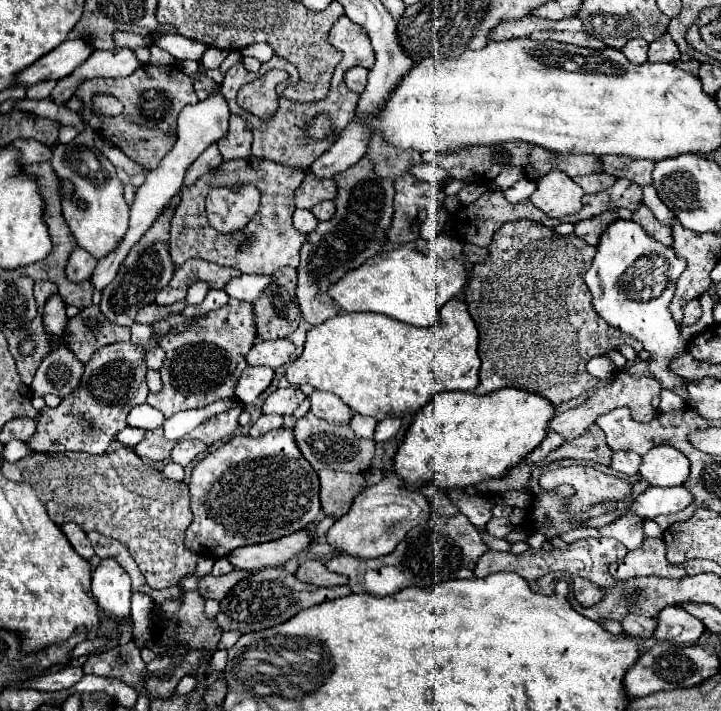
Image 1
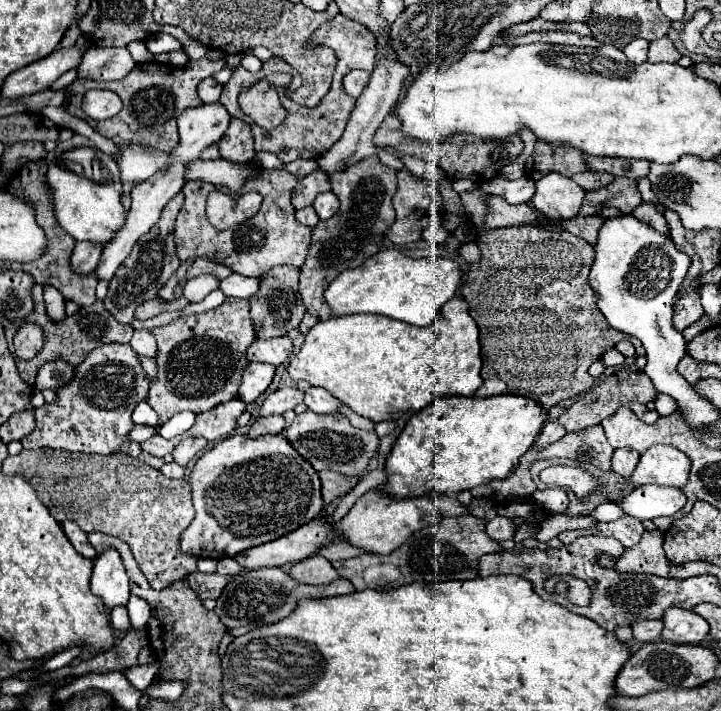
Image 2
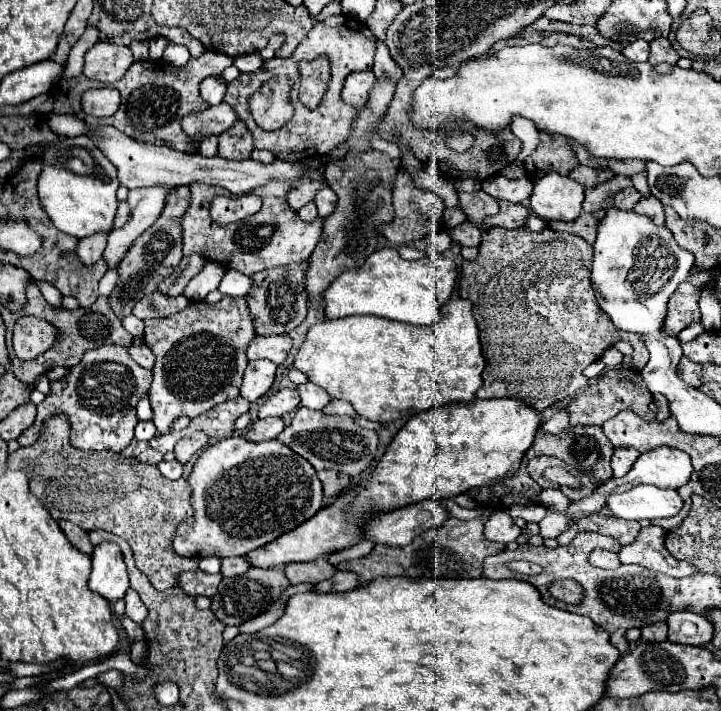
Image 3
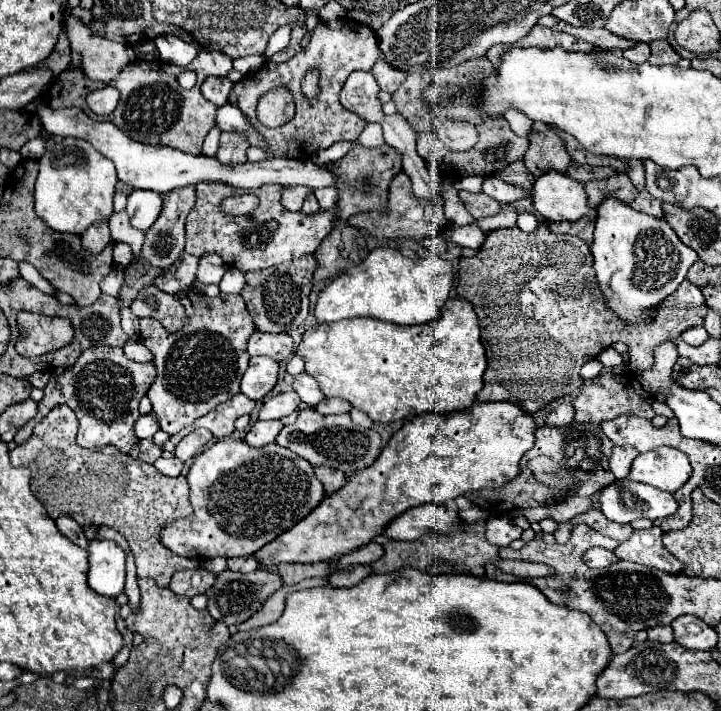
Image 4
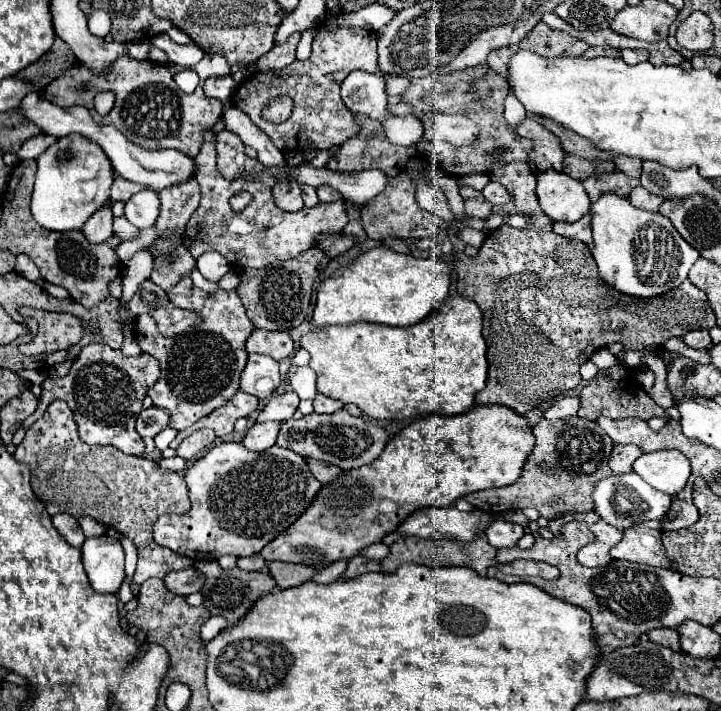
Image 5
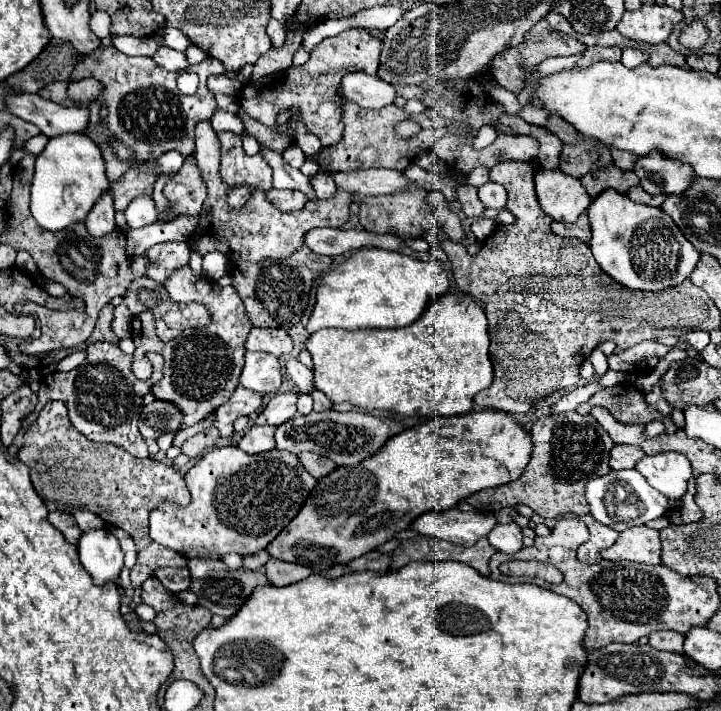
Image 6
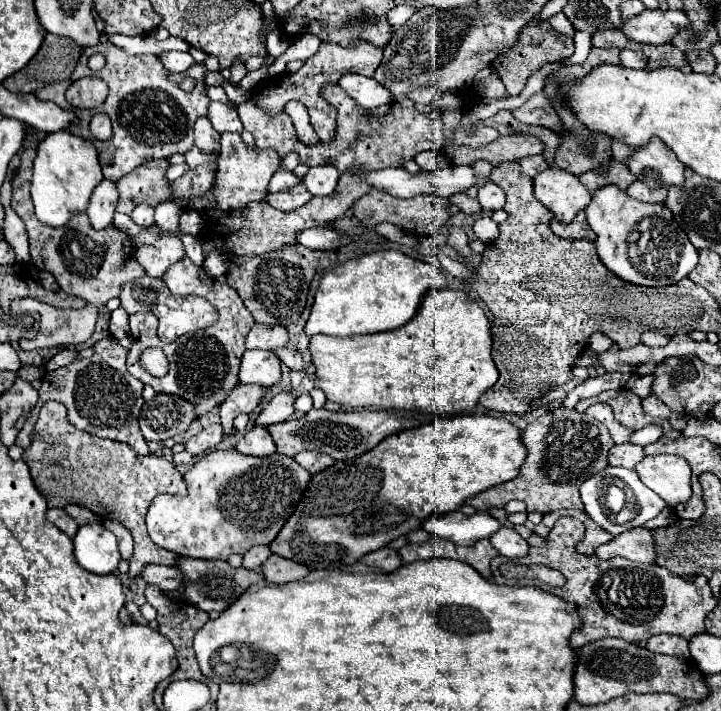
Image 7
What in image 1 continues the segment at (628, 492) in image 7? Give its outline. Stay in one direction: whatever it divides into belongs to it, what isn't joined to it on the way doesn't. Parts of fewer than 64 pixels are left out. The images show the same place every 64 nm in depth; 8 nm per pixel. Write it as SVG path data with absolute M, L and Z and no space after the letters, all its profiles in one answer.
M652 486L634 500L630 510L640 518L656 518L660 514L674 514L678 510L684 510L686 506L690 506L690 500L694 498L684 486L678 488Z

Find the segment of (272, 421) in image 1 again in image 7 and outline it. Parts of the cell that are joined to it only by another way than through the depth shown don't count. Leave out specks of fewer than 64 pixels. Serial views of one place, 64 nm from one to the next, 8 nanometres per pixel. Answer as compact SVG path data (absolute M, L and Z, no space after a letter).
M254 426L240 438L240 442L236 444L236 450L248 456L268 456L276 452L276 446L274 446L274 440L270 438L268 428Z

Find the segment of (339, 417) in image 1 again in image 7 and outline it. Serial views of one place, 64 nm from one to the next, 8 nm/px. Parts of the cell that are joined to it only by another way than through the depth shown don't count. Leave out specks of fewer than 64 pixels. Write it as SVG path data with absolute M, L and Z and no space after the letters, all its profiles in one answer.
M286 346L286 348L280 348L280 350L274 350L276 356L282 360L282 364L286 364L290 370L294 372L302 372L304 370L304 358L302 354L298 354L294 348Z

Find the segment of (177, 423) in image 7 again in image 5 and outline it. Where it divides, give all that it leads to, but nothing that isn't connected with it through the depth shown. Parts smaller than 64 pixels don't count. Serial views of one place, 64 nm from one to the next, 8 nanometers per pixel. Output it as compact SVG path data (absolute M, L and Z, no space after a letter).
M156 406L142 410L138 420L136 420L136 432L142 438L154 438L166 426L168 426L168 414Z

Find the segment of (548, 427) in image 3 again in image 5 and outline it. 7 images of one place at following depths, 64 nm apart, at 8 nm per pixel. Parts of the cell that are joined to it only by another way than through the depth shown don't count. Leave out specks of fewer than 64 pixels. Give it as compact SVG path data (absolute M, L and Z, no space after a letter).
M566 396L566 398L558 400L550 410L546 410L544 418L548 418L548 420L564 420L564 418L576 416L578 408L580 408L578 396Z

